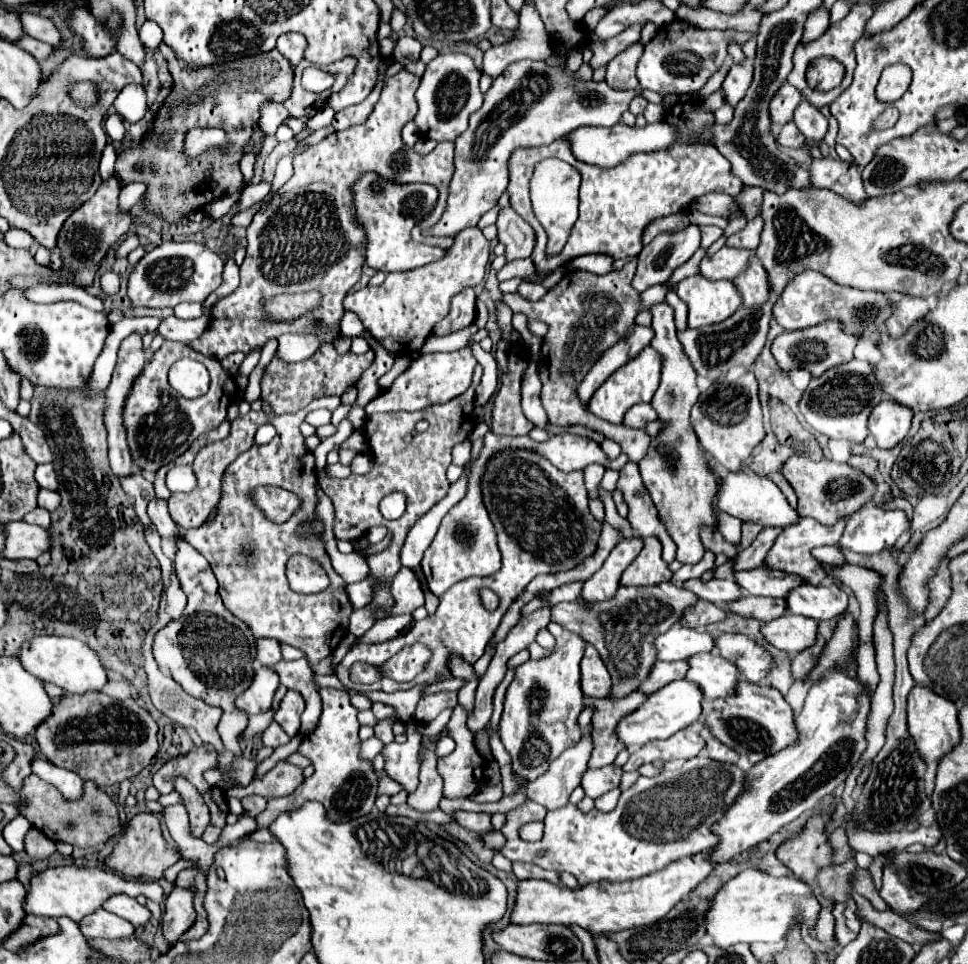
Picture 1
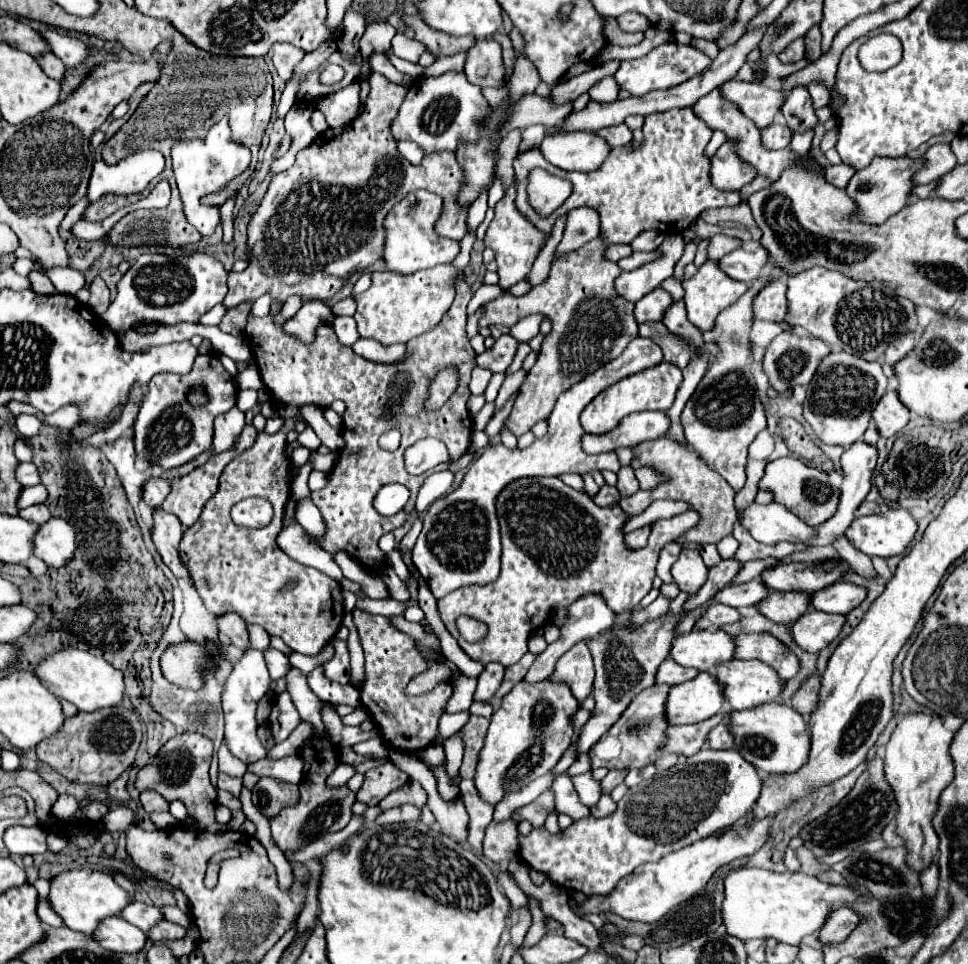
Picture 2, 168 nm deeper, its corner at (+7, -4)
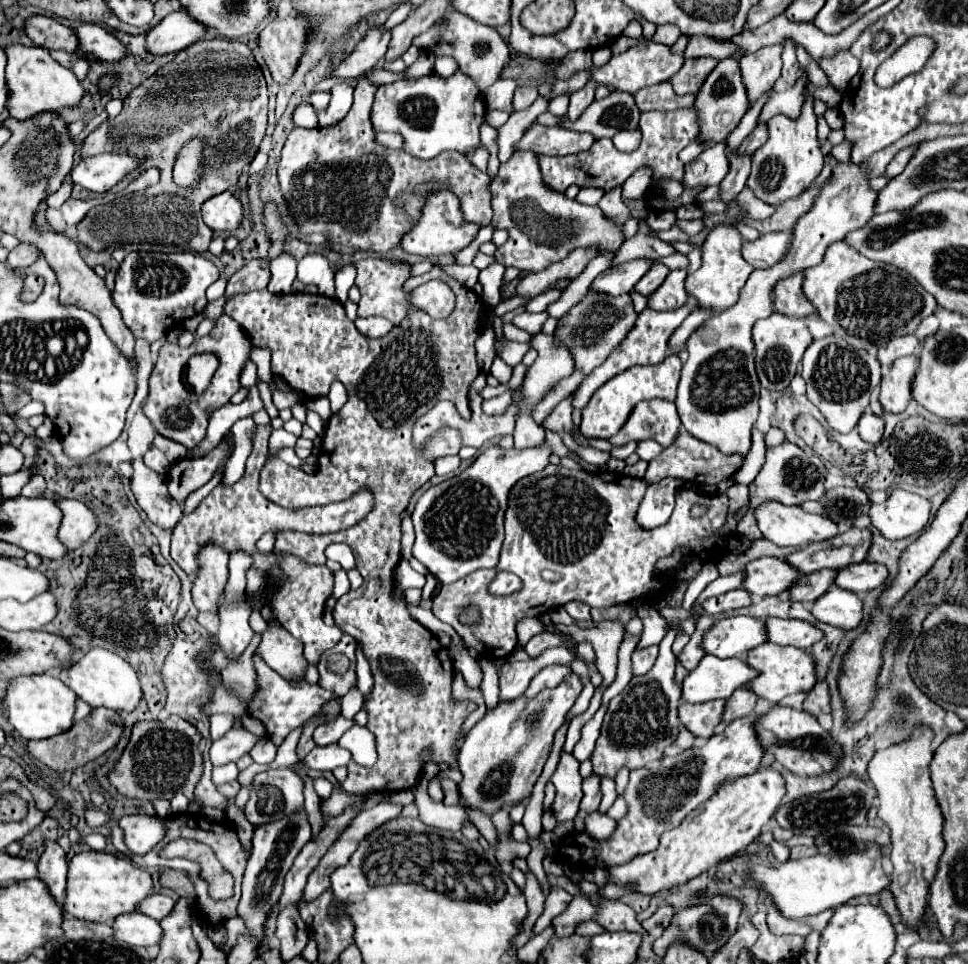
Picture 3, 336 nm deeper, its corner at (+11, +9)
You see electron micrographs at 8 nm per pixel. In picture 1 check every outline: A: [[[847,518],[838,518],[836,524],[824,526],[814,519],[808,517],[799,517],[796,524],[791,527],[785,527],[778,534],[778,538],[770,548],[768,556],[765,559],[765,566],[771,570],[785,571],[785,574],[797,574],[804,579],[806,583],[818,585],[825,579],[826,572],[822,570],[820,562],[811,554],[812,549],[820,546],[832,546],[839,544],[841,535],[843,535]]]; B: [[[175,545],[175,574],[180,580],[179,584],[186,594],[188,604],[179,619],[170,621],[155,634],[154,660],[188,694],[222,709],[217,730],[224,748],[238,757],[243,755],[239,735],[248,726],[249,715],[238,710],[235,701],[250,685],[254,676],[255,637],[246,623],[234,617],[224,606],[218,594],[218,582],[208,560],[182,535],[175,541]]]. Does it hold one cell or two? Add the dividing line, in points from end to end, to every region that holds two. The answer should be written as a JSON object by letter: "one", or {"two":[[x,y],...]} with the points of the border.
{"A":"one","B":"one"}

